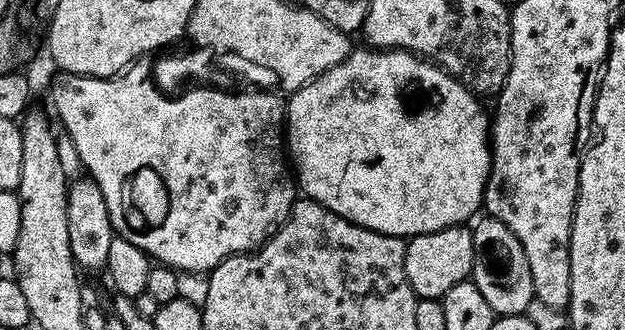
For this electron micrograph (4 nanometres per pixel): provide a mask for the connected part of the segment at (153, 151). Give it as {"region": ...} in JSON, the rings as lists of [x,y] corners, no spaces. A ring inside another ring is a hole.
{"region":[[[132,63],[126,71],[105,79],[66,73],[56,76],[51,83],[51,99],[55,102],[55,111],[71,138],[68,139],[70,146],[77,149],[80,164],[87,166],[86,174],[95,180],[105,197],[112,232],[118,238],[129,241],[129,245],[137,245],[137,249],[150,255],[156,264],[171,267],[176,273],[209,273],[231,255],[245,255],[259,250],[287,222],[289,213],[297,202],[297,183],[285,154],[287,108],[282,94],[279,96],[271,91],[255,89],[248,89],[243,95],[215,95],[215,91],[195,91],[195,95],[187,95],[187,99],[175,99],[175,103],[167,103],[167,99],[159,99],[159,95],[147,87],[147,79],[143,79],[143,67],[136,63]]]}

